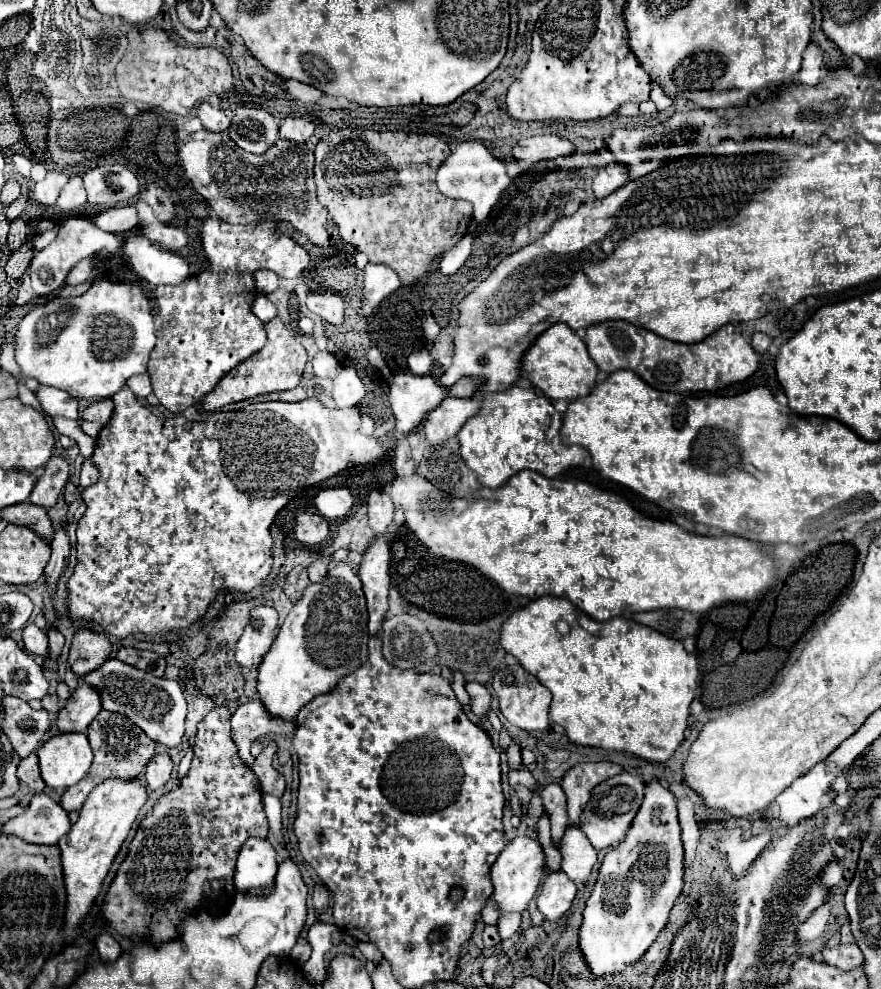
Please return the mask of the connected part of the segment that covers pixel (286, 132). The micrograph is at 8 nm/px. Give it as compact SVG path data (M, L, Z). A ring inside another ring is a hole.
M282 120L280 122L280 138L304 142L314 134L314 122L312 120Z

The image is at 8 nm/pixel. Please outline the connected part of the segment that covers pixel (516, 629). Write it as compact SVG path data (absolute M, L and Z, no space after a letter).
M544 596L544 598L536 598L532 602L528 602L526 606L514 610L514 614L502 624L500 628L500 646L518 658L518 662L522 664L522 668L530 674L534 674L552 694L550 702L550 718L553 723L558 724L566 730L566 736L570 742L574 744L582 744L582 746L600 746L606 750L622 750L622 752L630 752L634 756L640 756L644 760L650 762L666 762L676 748L680 746L680 742L684 740L684 730L688 726L688 704L694 700L694 690L699 686L699 669L696 664L696 658L688 656L688 652L684 650L682 642L666 638L664 634L658 634L656 630L650 630L648 626L642 626L630 618L612 618L606 622L596 622L590 616L582 614L580 608L572 606L572 602L568 600L560 600L554 596Z

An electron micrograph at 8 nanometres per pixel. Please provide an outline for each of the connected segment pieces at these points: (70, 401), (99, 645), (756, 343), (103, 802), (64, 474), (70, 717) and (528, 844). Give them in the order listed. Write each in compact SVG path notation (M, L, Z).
M40 386L36 390L36 398L40 402L40 408L50 418L56 418L56 416L64 416L64 418L72 418L72 420L78 418L78 400L68 396L64 390Z
M78 630L70 648L70 668L78 678L98 670L102 662L106 662L112 654L112 644L108 636L96 634L92 630Z
M754 332L754 336L752 336L752 348L756 352L760 352L760 354L764 354L768 350L770 342L772 342L772 338L768 334L764 334L764 332Z
M108 778L98 784L80 810L78 822L72 830L58 842L62 852L62 866L66 876L66 892L68 892L68 908L66 908L66 940L74 940L78 936L78 924L88 914L92 902L96 900L100 886L120 852L122 842L126 840L138 812L148 800L148 788L138 780L120 780Z
M54 454L50 458L50 462L44 466L44 474L38 478L38 482L30 494L30 500L44 508L54 506L60 492L64 490L64 486L68 482L68 476L70 476L68 460L62 454Z
M80 682L58 714L58 728L60 732L86 732L88 724L100 710L102 698L98 698L98 690L90 690L90 686Z
M518 836L512 842L506 844L506 848L500 852L496 862L492 864L492 886L494 892L490 896L492 902L498 904L500 912L524 912L528 908L528 902L534 898L540 878L544 870L544 854L542 844L536 842L530 836Z

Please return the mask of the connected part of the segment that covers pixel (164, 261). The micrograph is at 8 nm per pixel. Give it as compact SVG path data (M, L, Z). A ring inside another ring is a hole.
M130 238L124 246L124 258L146 282L180 284L190 276L188 262L170 250L150 244L148 238Z

